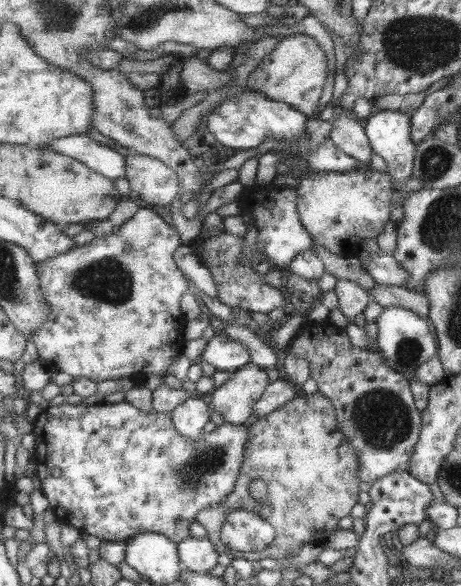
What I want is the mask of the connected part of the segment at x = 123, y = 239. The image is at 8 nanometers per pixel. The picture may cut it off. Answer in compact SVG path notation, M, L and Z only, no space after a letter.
M140 208L137 212L128 219L120 228L115 229L108 236L98 235L88 245L82 247L76 246L68 253L53 257L52 259L41 261L37 264L37 274L40 278L40 288L44 292L44 297L47 305L49 305L48 317L43 321L43 324L36 330L33 337L33 343L38 349L39 358L44 359L52 370L59 370L67 373L73 377L74 380L88 378L96 383L100 381L108 381L108 379L122 379L122 377L132 377L132 375L140 375L143 373L146 377L152 373L153 375L160 375L164 377L167 375L168 367L172 365L174 357L180 357L182 349L184 349L185 339L183 338L183 331L186 329L186 317L180 309L180 301L182 295L190 292L188 288L188 278L185 273L177 266L175 260L175 253L181 248L183 244L181 233L179 229L166 223L160 215L148 208Z

